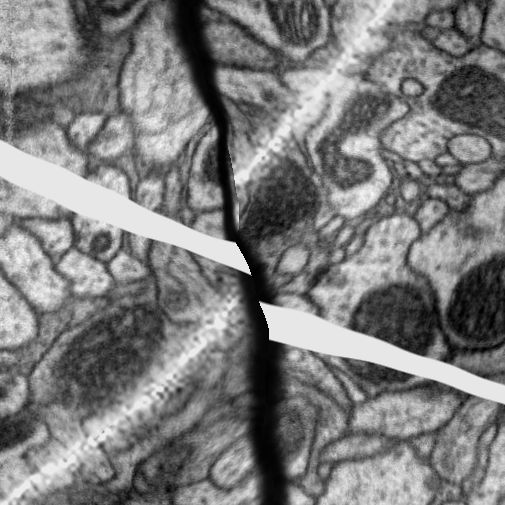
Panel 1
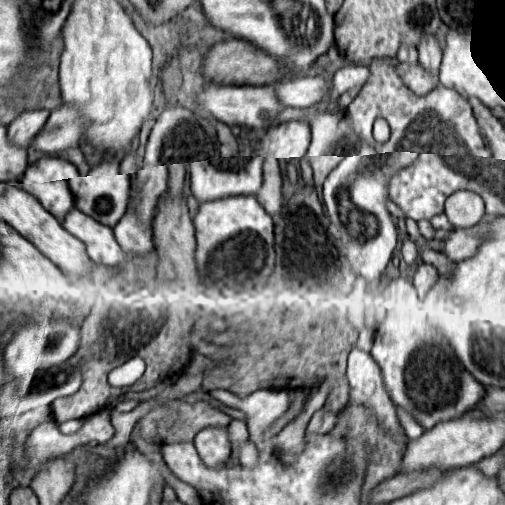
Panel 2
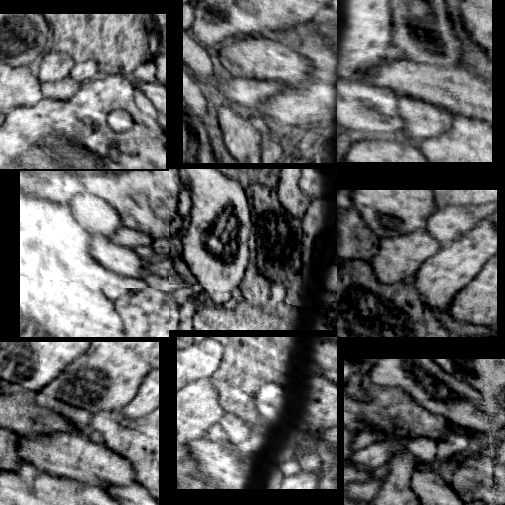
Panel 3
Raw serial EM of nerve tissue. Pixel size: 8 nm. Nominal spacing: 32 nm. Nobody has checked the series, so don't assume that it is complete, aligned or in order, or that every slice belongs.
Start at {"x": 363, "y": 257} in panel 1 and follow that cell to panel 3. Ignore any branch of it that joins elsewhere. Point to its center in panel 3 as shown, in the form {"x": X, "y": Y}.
{"x": 103, "y": 379}

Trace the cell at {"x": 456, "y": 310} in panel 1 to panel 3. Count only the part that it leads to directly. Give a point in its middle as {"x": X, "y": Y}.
{"x": 36, "y": 330}

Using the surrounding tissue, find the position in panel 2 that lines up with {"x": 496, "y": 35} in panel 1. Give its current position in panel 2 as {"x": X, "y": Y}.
{"x": 452, "y": 76}

